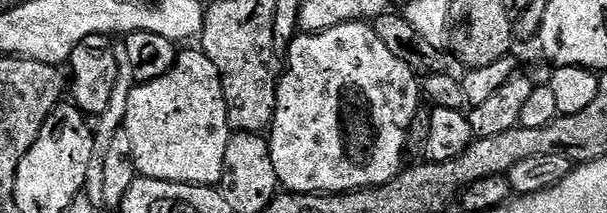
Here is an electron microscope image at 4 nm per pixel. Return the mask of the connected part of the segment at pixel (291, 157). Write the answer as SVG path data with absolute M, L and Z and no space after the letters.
M355 22L336 26L332 30L324 30L313 34L299 34L290 41L290 61L286 64L286 73L281 73L277 81L277 98L275 102L274 121L272 131L269 133L272 165L276 166L276 178L279 185L288 192L312 192L315 194L333 194L335 192L354 192L357 188L375 188L392 178L396 178L404 167L402 155L406 152L406 139L410 136L410 127L414 120L406 113L402 100L397 96L397 80L405 78L408 73L407 64L392 54L384 42L380 40L376 30L369 24Z

